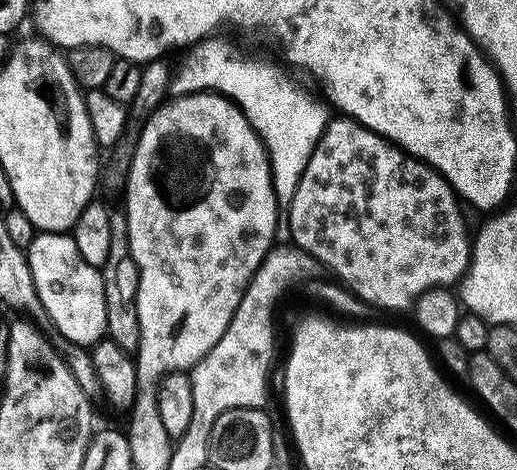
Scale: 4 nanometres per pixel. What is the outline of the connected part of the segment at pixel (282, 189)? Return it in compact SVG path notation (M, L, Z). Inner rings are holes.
M212 41L195 43L187 51L188 60L171 81L171 93L179 96L201 90L232 99L263 140L268 163L272 165L272 187L277 203L287 204L292 201L298 180L302 180L302 172L330 121L330 114L324 111L325 103L315 102L302 87L284 78L278 67L247 58L228 42Z

